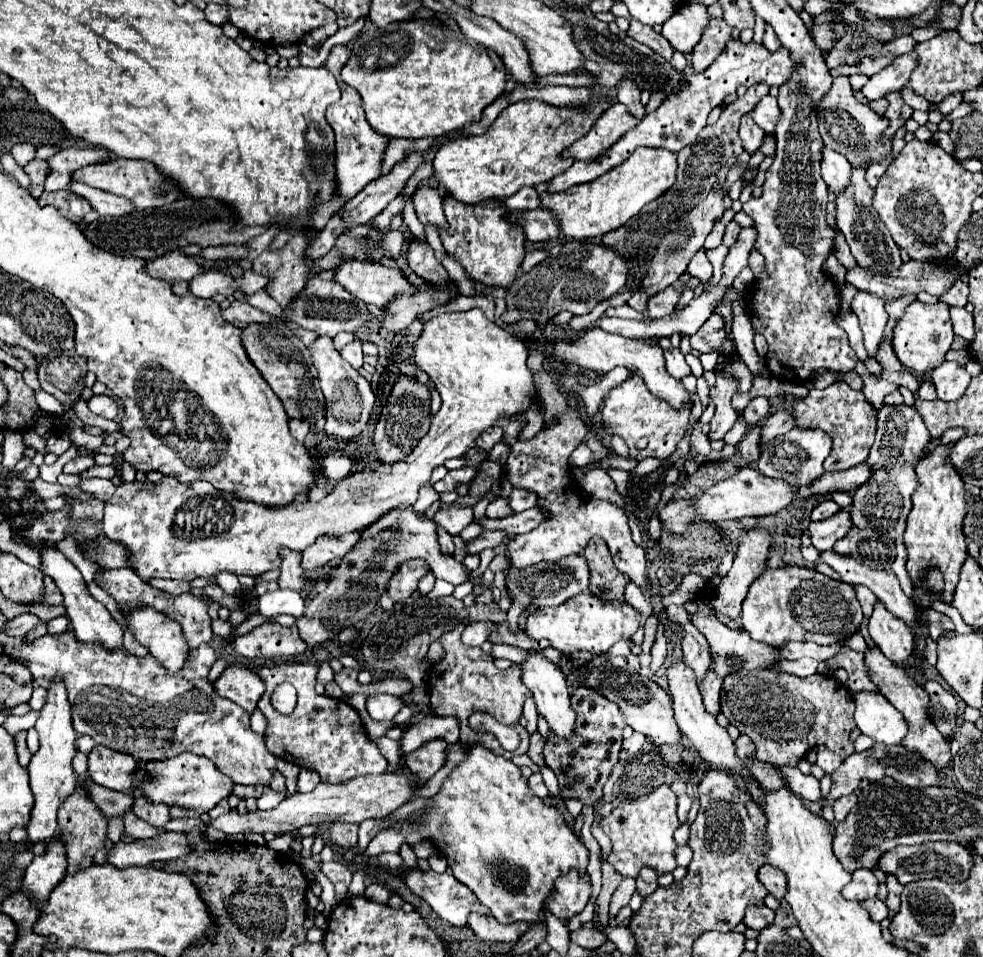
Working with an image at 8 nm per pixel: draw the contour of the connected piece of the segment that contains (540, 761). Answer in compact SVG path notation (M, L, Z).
M531 733L529 735L529 749L527 749L527 755L531 757L531 761L539 767L545 767L545 757L543 757L543 747L545 747L545 741L539 733Z

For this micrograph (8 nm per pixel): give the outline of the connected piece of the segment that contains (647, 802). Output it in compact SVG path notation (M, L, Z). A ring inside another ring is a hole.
M659 785L655 791L647 795L639 795L637 799L623 801L617 809L613 809L601 821L601 829L613 843L613 851L609 855L609 863L623 875L623 877L637 877L643 865L649 865L661 873L673 871L677 867L675 849L677 843L673 839L675 829L679 827L677 819L677 803L675 795L669 785Z

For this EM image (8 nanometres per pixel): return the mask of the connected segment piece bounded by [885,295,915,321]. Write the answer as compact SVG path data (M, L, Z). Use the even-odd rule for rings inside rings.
M915 295L899 297L899 299L895 299L893 303L887 303L887 305L885 305L885 311L889 313L889 317L891 317L891 319L899 321L899 319L903 317L903 311L905 311L905 307L907 307L907 305L909 305L913 299L915 299Z

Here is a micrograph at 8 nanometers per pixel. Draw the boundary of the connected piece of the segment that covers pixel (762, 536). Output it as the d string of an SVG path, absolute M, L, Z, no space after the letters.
M751 529L749 533L745 533L741 539L739 539L739 549L737 549L737 555L735 555L735 561L733 561L733 567L731 571L723 577L721 585L715 589L715 595L711 599L711 607L715 611L719 611L721 615L738 620L740 624L740 616L743 599L747 595L747 589L749 585L765 571L765 561L767 561L767 551L769 551L769 535L767 531L763 529Z

